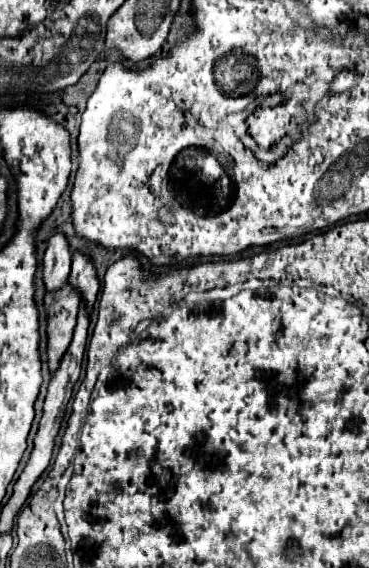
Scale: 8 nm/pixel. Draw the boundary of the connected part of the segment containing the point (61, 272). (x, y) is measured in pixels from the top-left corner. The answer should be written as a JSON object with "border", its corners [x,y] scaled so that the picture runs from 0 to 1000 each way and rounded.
{"border":[[[149,410],[133,421],[122,452],[117,452],[117,495],[127,512],[160,509],[187,488],[192,474],[192,438],[176,410]]]}

